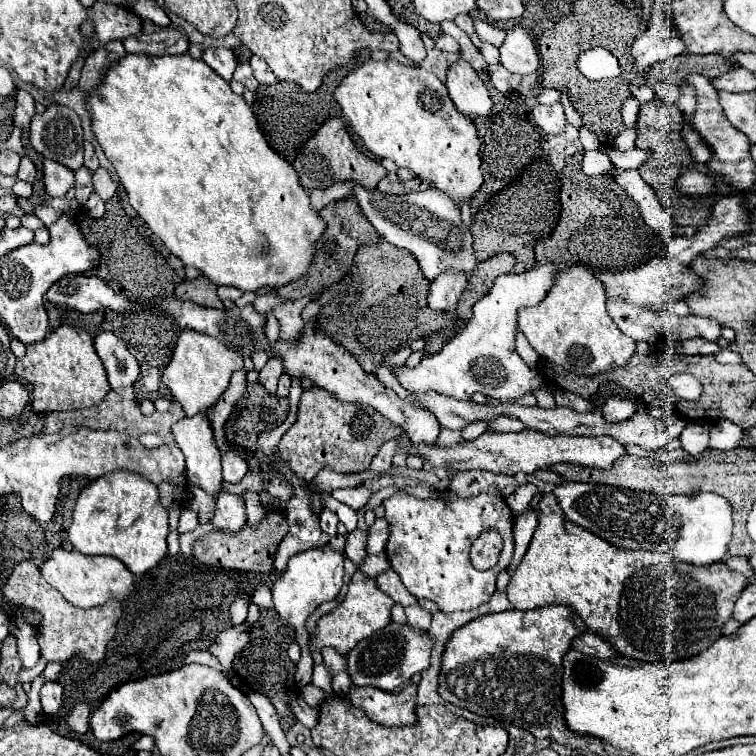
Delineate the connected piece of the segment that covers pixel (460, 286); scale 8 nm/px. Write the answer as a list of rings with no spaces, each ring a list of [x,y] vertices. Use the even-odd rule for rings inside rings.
[[[442,273],[442,277],[438,277],[430,285],[428,307],[434,311],[456,309],[456,303],[464,293],[466,285],[468,285],[468,277],[464,277],[464,273]]]

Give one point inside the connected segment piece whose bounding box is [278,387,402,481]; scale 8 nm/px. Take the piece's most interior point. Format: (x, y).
(328, 433)

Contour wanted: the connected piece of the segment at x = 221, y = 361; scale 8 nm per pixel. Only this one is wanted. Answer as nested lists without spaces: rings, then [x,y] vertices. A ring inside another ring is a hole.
[[[182,331],[172,349],[172,359],[162,371],[162,383],[184,407],[186,415],[194,417],[196,413],[208,409],[212,403],[218,401],[218,397],[228,389],[232,373],[238,371],[240,367],[242,357],[236,351],[230,351],[226,345],[220,345],[220,341],[216,341],[214,337]]]

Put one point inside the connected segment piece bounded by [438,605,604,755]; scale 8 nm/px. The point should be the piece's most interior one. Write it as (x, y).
(508, 665)

